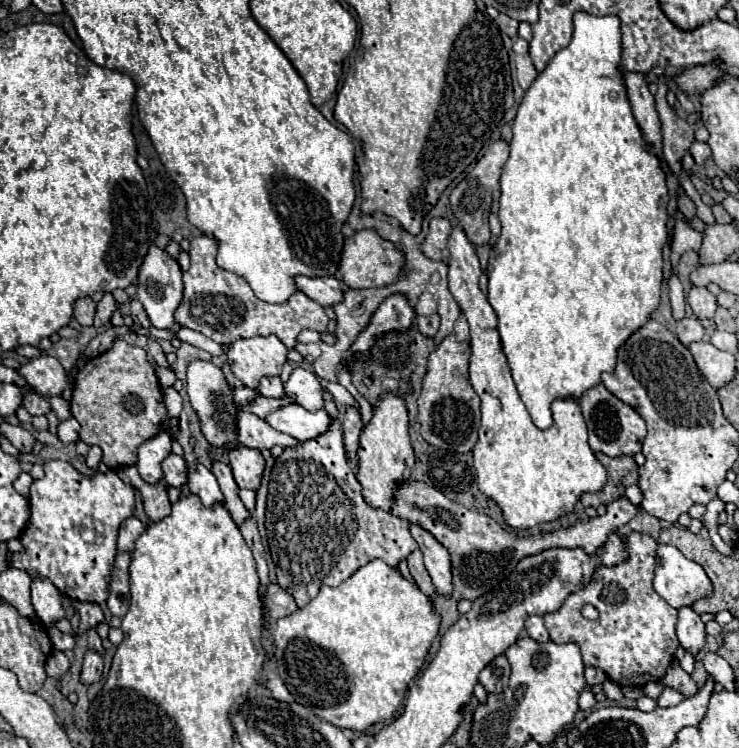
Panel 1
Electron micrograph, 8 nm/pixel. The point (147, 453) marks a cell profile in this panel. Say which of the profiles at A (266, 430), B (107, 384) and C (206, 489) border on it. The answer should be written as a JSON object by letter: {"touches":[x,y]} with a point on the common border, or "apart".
{"A":"apart","B":{"touches":[145,442]},"C":"apart"}

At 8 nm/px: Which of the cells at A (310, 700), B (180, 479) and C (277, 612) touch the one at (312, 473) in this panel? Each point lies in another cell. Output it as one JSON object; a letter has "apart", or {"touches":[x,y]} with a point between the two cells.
{"A":{"touches":[349,577]},"B":"apart","C":{"touches":[289,593]}}

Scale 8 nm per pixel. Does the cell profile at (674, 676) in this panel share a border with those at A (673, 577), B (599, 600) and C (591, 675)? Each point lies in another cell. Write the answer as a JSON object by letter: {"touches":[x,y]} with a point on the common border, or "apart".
{"A":"apart","B":{"touches":[667,670]},"C":"apart"}

